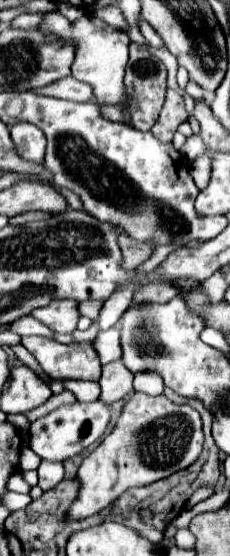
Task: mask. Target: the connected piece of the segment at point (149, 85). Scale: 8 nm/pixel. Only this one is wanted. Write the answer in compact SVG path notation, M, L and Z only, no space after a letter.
M130 43L130 61L126 67L124 83L130 93L128 105L126 107L102 107L102 113L114 121L134 123L134 127L142 127L142 131L152 129L152 125L160 117L160 109L164 105L164 97L166 97L166 89L168 89L168 71L166 71L164 63L160 59L156 59L156 67L154 67L154 55L150 53L150 49L146 45Z

